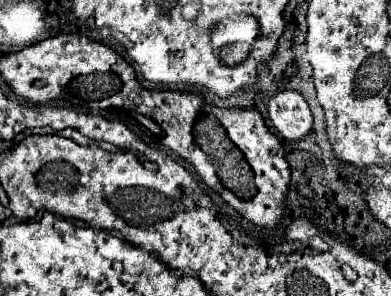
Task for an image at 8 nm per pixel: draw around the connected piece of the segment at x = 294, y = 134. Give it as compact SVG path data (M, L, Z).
M284 90L270 98L268 118L284 140L300 140L312 128L312 112L300 92Z

